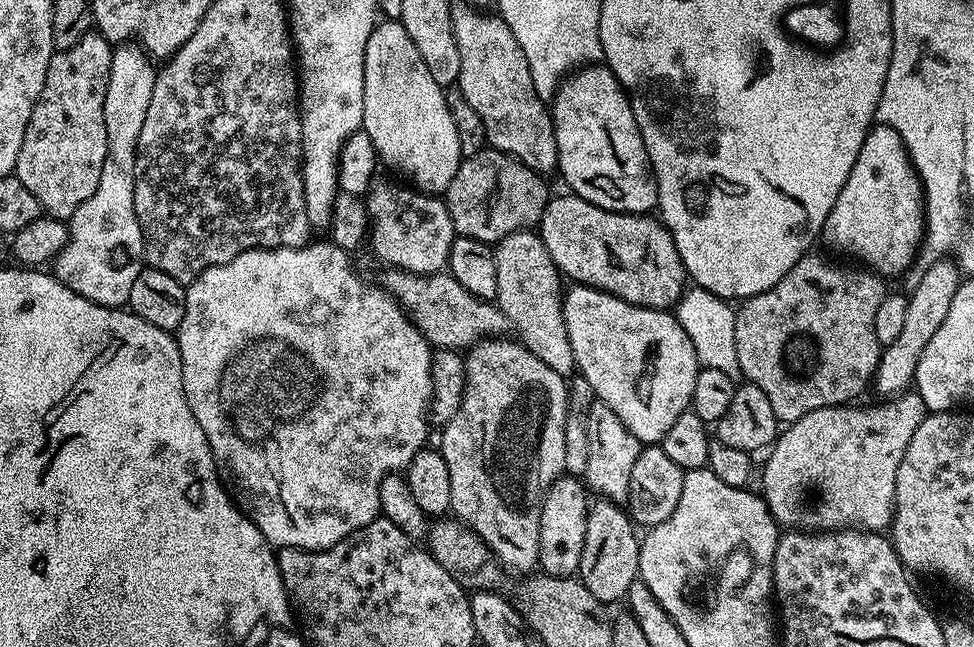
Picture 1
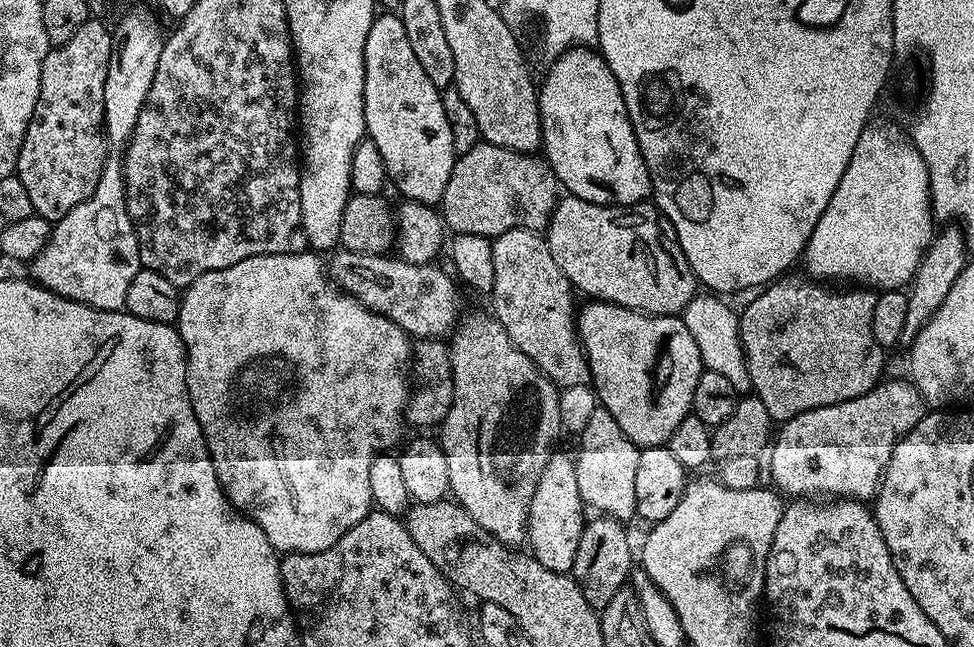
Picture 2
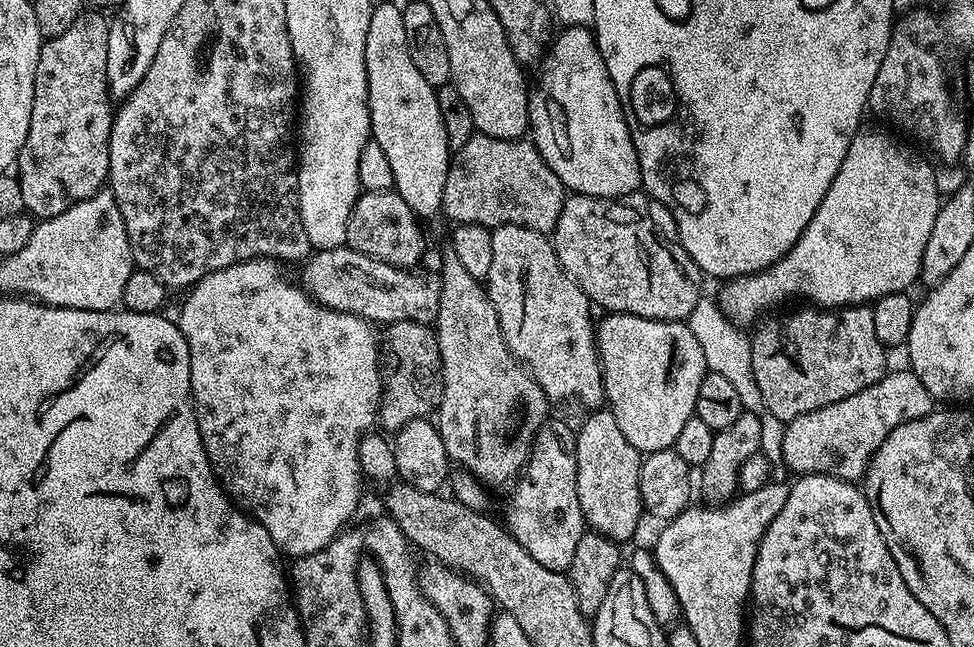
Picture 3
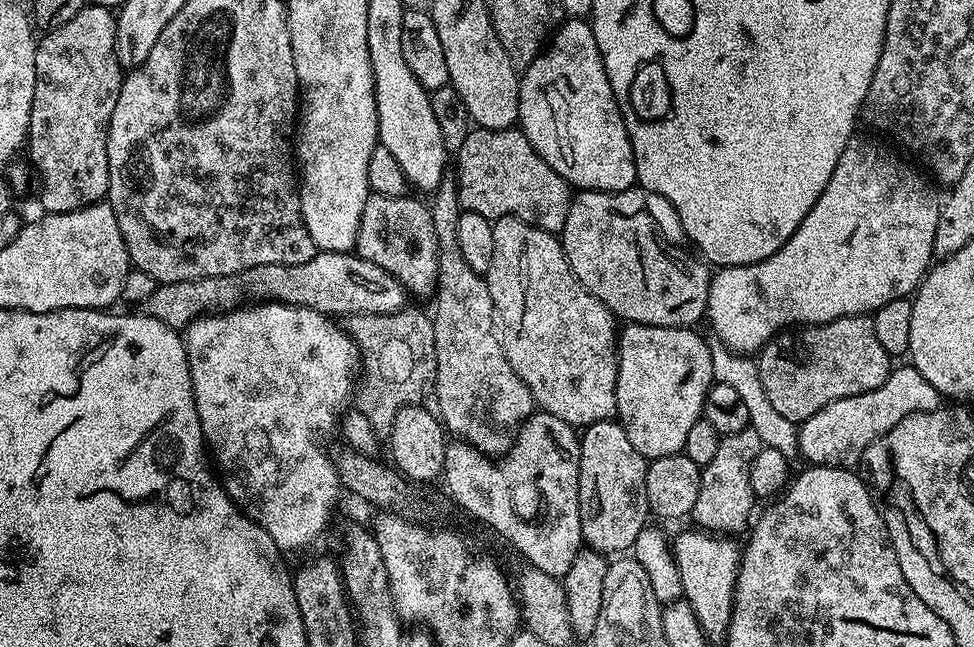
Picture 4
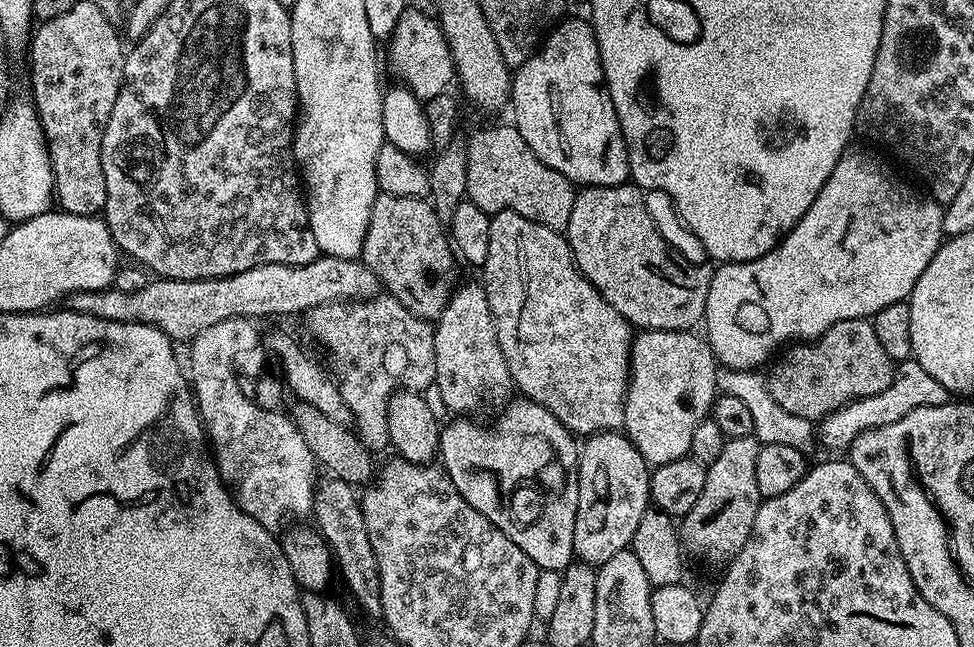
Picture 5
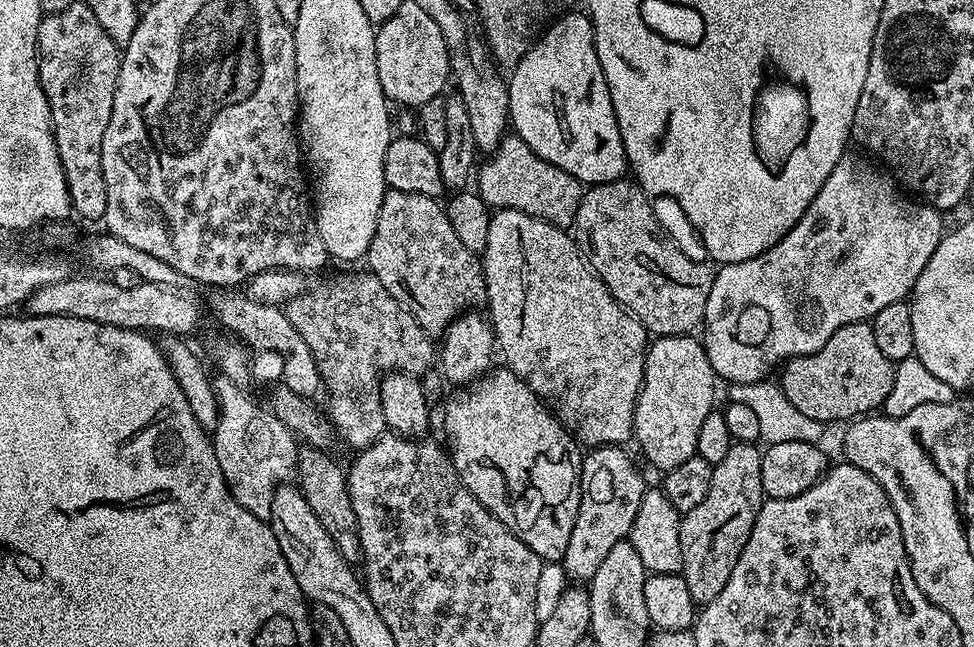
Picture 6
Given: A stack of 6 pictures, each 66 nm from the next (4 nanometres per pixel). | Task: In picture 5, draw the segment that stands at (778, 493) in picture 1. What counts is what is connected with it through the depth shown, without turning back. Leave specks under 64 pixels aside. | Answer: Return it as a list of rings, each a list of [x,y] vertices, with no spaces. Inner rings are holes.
[[[914,359],[901,360],[895,365],[892,381],[882,394],[872,394],[870,398],[852,400],[836,412],[824,417],[818,424],[818,440],[828,448],[851,449],[852,439],[871,428],[886,426],[890,422],[898,422],[898,418],[906,418],[910,410],[918,410],[922,406],[942,406],[949,403],[950,394],[942,382],[938,382],[928,371]]]

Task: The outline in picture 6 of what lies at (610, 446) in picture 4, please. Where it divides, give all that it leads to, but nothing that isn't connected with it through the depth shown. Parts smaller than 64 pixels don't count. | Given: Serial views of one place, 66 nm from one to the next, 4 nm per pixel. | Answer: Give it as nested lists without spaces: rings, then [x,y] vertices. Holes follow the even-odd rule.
[[[596,446],[592,452],[583,457],[580,465],[580,505],[578,506],[578,518],[574,522],[574,530],[570,530],[570,542],[566,542],[566,554],[562,561],[564,572],[572,582],[590,582],[594,574],[598,574],[598,566],[602,566],[602,558],[610,554],[611,547],[619,540],[629,539],[634,526],[634,514],[638,514],[638,508],[642,505],[646,491],[644,476],[636,469],[636,464],[624,453],[620,446]]]

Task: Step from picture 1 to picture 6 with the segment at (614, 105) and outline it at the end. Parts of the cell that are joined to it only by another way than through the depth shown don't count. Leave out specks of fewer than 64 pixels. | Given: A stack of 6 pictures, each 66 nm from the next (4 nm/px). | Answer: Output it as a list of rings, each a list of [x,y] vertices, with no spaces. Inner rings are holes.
[[[569,10],[565,12],[564,15],[556,17],[556,19],[541,32],[539,40],[537,40],[531,50],[525,54],[522,58],[522,62],[518,62],[515,68],[511,69],[510,75],[506,80],[508,86],[508,118],[511,131],[515,133],[515,135],[520,136],[522,142],[526,142],[526,146],[530,146],[530,150],[534,150],[534,154],[538,154],[538,158],[542,158],[546,162],[558,166],[558,170],[566,170],[566,174],[570,174],[574,179],[579,180],[580,183],[585,186],[609,184],[610,182],[621,179],[621,177],[625,175],[626,157],[624,155],[624,143],[622,142],[622,134],[618,130],[618,118],[614,114],[614,106],[610,102],[610,90],[606,86],[606,78],[602,74],[602,66],[598,62],[592,21],[583,11],[580,11],[581,13],[576,11],[577,10]]]

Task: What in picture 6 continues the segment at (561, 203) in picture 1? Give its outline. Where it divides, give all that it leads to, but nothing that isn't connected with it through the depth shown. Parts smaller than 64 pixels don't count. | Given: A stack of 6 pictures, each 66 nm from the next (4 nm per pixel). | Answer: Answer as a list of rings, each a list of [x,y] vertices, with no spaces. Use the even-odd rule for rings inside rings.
[[[628,178],[609,184],[593,184],[585,191],[578,206],[574,228],[580,231],[578,240],[590,267],[598,274],[598,278],[602,278],[612,297],[637,316],[653,337],[687,336],[695,333],[704,323],[706,302],[710,298],[716,272],[711,263],[708,265],[700,260],[691,260],[664,233],[663,226],[656,221],[656,212],[651,203],[653,201],[648,193]]]

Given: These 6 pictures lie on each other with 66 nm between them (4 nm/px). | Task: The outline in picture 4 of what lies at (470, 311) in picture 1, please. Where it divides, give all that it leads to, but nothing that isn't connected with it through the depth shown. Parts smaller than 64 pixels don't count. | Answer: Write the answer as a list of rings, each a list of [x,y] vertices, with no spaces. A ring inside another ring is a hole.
[[[317,251],[310,262],[301,264],[267,264],[254,266],[249,272],[239,272],[233,276],[157,284],[154,294],[150,294],[142,308],[147,315],[158,318],[158,322],[166,322],[166,326],[184,330],[199,316],[238,308],[247,300],[293,304],[313,308],[323,316],[347,318],[398,312],[405,307],[404,299],[404,287],[386,270],[382,270],[382,266],[374,266],[374,262],[363,260],[352,252]]]

